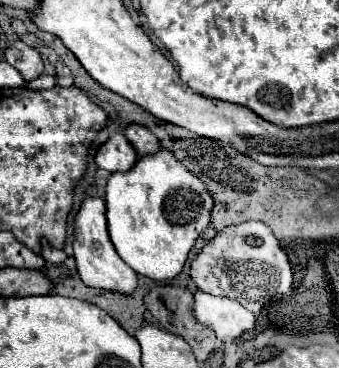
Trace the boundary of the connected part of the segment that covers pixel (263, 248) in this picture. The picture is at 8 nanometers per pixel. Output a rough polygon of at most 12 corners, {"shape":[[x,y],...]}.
{"shape":[[259,221],[223,229],[191,263],[201,291],[259,313],[293,269]]}

